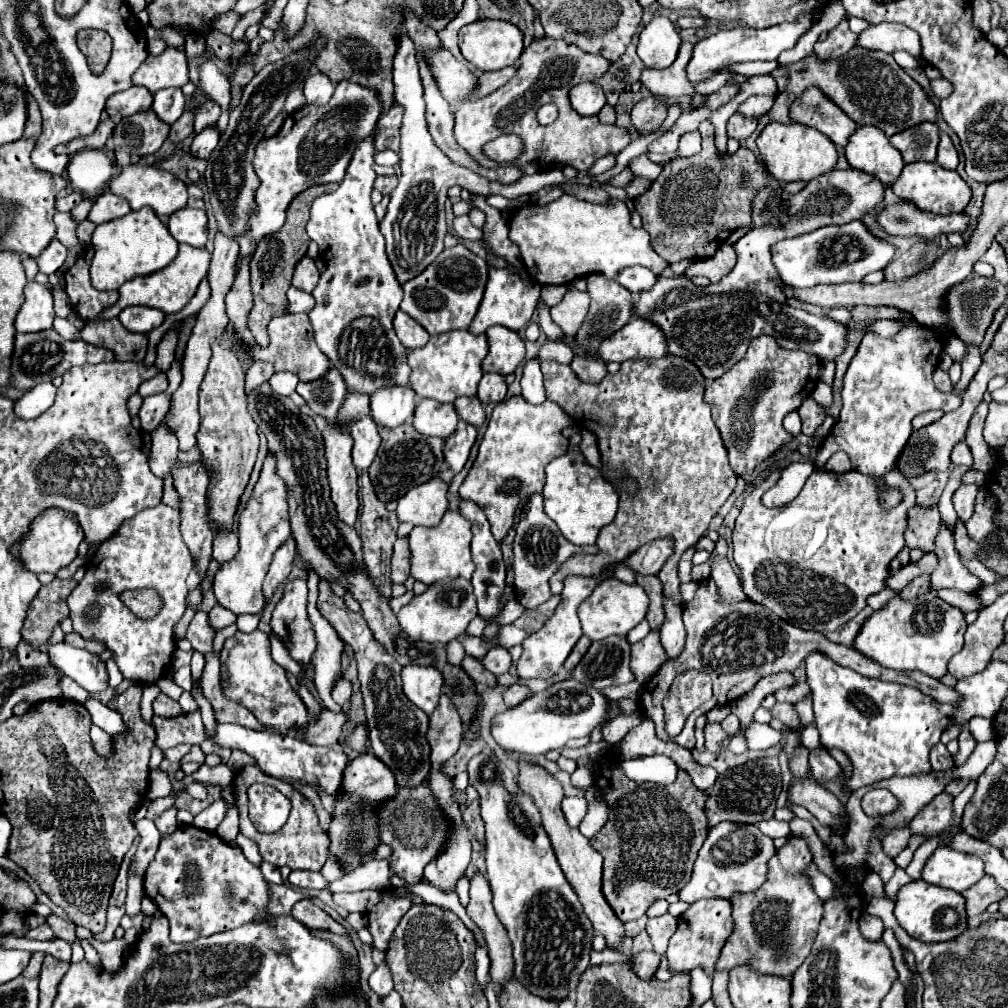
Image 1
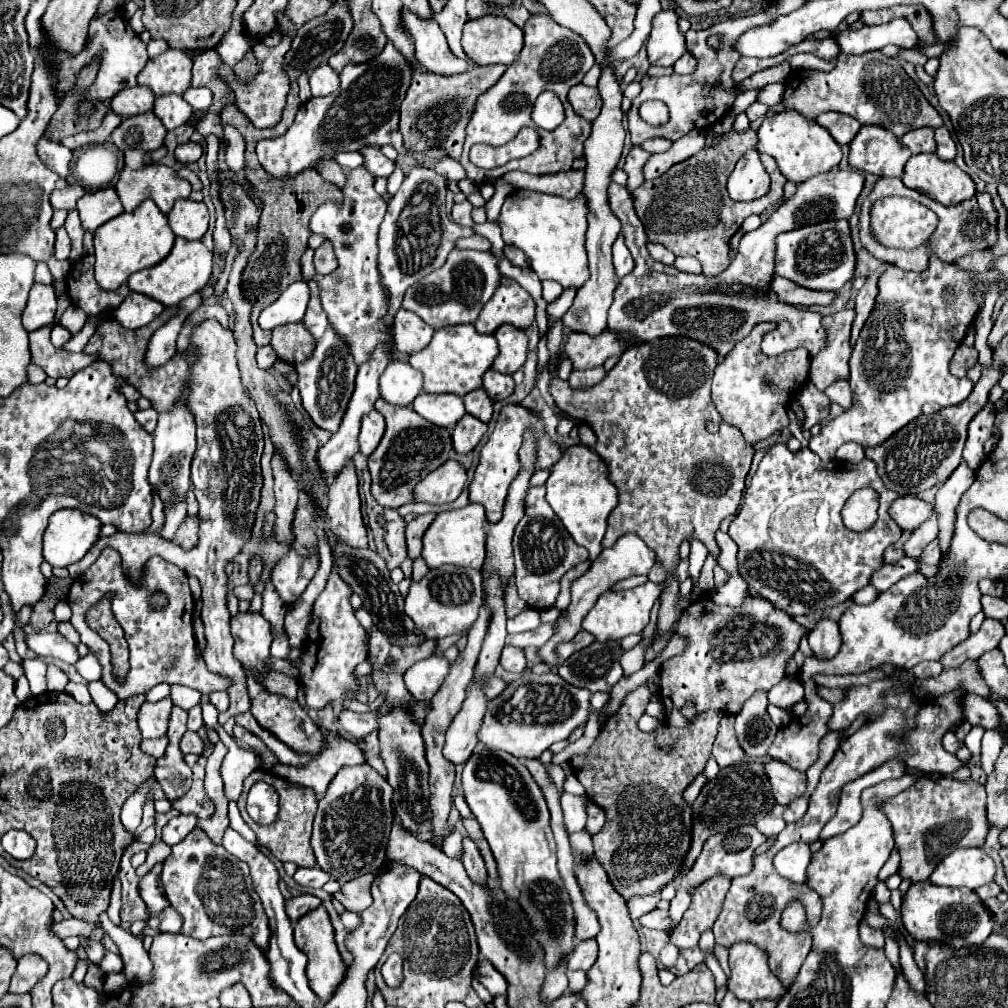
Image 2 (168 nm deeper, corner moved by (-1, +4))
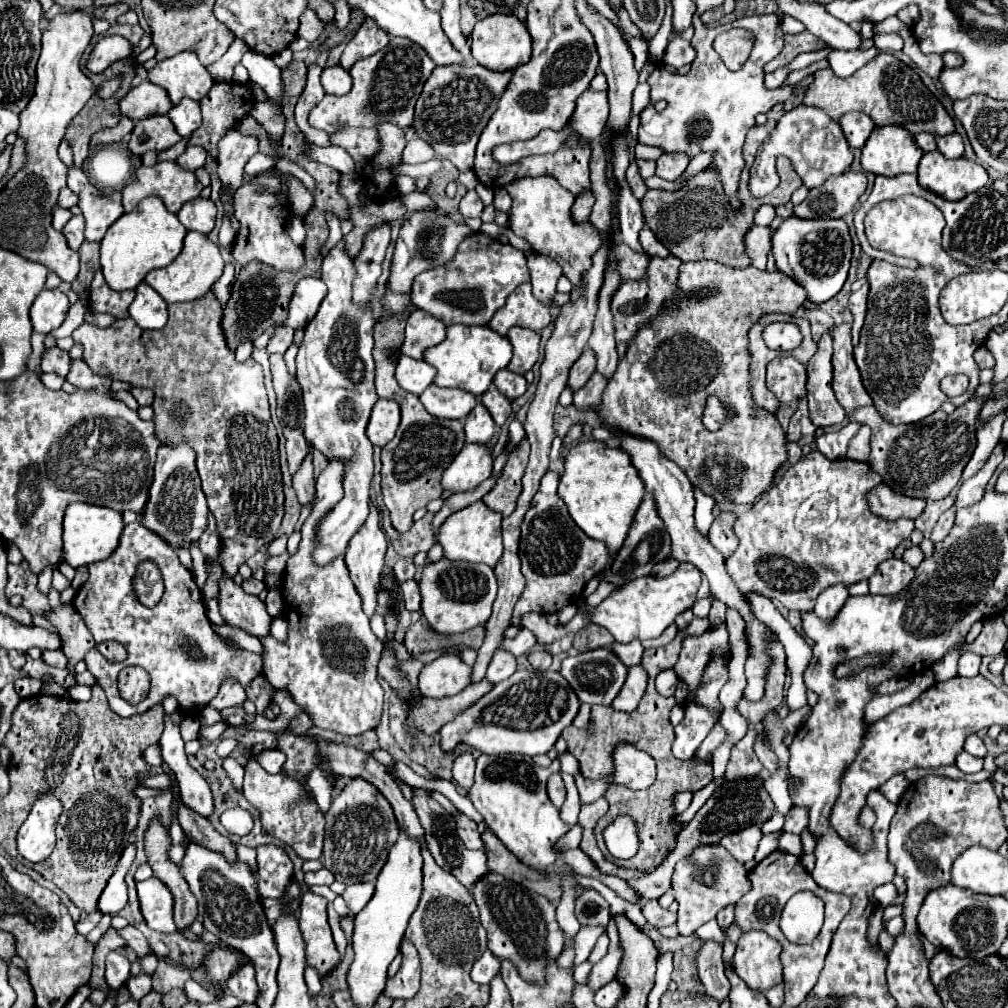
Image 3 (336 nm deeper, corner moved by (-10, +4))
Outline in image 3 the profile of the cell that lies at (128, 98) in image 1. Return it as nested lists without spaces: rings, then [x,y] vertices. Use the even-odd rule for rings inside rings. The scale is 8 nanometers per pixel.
[[[148,80],[140,82],[120,100],[120,112],[132,120],[144,120],[146,116],[166,114],[172,108],[166,90],[150,84]]]

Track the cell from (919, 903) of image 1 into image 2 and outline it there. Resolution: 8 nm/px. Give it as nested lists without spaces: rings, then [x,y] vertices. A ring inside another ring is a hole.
[[[931,882],[913,884],[903,896],[903,926],[915,940],[943,942],[951,948],[983,944],[995,928],[995,916],[985,908],[979,896],[967,888],[943,888]]]

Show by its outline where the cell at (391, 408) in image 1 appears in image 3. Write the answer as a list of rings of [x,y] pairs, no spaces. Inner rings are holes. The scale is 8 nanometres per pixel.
[[[400,356],[396,366],[396,380],[402,390],[420,396],[422,390],[426,390],[436,376],[436,368],[426,364],[424,360],[416,360],[410,356]]]

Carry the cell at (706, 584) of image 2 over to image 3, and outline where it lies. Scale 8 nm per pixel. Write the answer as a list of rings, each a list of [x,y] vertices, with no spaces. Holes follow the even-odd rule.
[[[722,512],[722,516],[714,520],[714,524],[710,528],[710,534],[708,534],[710,536],[710,542],[714,544],[714,548],[718,548],[718,552],[724,558],[730,558],[734,554],[736,546],[738,546],[738,538],[732,532],[734,520],[736,520],[734,514]]]

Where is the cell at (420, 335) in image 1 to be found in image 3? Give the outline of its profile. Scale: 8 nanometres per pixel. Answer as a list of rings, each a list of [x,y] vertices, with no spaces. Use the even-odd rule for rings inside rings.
[[[414,308],[406,322],[406,338],[402,344],[402,354],[422,358],[426,348],[440,344],[444,338],[446,326],[438,318],[426,314],[424,310]]]

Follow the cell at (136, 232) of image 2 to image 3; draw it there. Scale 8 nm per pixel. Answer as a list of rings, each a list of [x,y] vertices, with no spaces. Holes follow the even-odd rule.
[[[144,198],[132,212],[122,214],[100,242],[100,264],[106,284],[118,292],[134,290],[150,270],[168,266],[180,254],[184,236],[186,228],[176,214],[166,210],[160,198]]]

